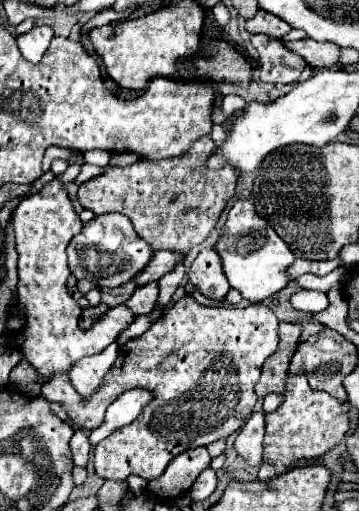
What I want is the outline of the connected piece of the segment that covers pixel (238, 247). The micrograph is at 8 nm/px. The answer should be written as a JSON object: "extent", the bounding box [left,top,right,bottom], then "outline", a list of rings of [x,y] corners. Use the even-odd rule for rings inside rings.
{"extent":[216,200,296,302],"outline":[[[250,200],[236,202],[232,206],[224,232],[216,242],[216,250],[222,258],[224,274],[230,286],[236,288],[248,302],[262,302],[286,288],[290,282],[286,270],[296,256],[288,250],[286,242],[274,232],[274,228],[256,214]]]}

